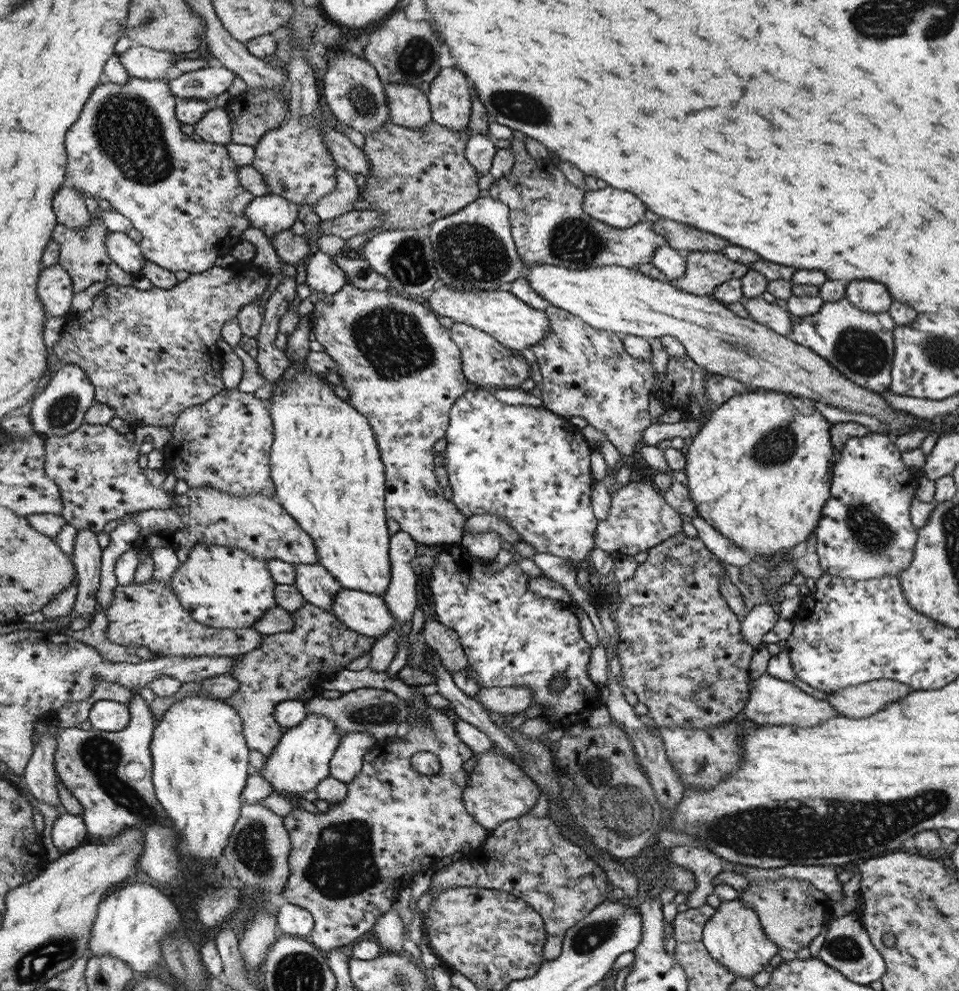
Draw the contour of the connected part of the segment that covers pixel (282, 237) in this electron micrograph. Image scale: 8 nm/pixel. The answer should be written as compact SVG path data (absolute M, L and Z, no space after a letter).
M291 228L270 236L270 241L283 262L289 262L299 268L306 264L314 251L309 243L304 242L302 236L296 235Z

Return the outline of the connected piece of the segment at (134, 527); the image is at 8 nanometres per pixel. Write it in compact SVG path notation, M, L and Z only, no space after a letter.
M133 520L117 525L109 533L108 546L102 550L101 580L96 594L98 604L106 610L112 602L113 590L118 586L115 575L115 564L118 557L128 550L132 550L134 541L139 537L140 526Z

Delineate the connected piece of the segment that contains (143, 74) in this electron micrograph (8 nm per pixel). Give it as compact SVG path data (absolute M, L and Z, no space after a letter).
M135 44L119 55L129 76L146 80L166 78L170 66L175 65L176 53L153 49Z

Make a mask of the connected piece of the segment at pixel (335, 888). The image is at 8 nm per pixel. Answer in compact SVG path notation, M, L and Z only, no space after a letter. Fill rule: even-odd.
M417 694L410 698L409 702L415 706L415 722L408 726L405 737L397 737L390 742L378 740L371 747L364 755L360 772L347 784L347 797L342 802L339 802L337 805L331 805L325 812L321 813L311 814L305 811L304 808L296 808L284 817L284 825L289 831L290 838L292 838L293 850L289 856L292 872L281 894L289 904L300 905L301 908L308 909L313 914L316 926L310 934L310 940L312 940L312 944L315 944L316 947L323 949L325 952L338 947L349 949L354 942L366 937L375 925L376 920L378 920L378 916L392 909L392 902L394 902L392 898L396 898L396 892L400 888L408 886L406 882L410 882L410 878L424 873L424 870L426 870L426 858L453 857L455 854L458 854L460 848L470 848L471 852L473 852L478 848L484 847L490 836L490 829L487 829L484 825L479 825L474 816L465 807L464 794L469 784L469 772L464 770L464 762L468 762L474 755L473 749L461 739L457 730L454 730L454 722L448 716L444 716L442 712L438 712L438 710L434 710L434 708L429 706L426 696ZM425 718L430 720L430 727L425 726ZM417 752L436 754L441 762L441 769L433 775L420 774L411 763L412 756Z

